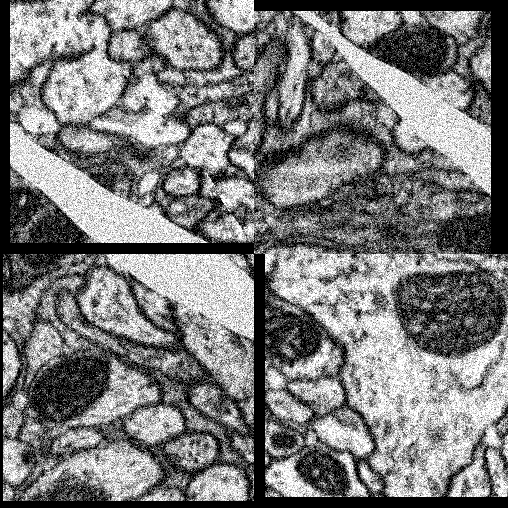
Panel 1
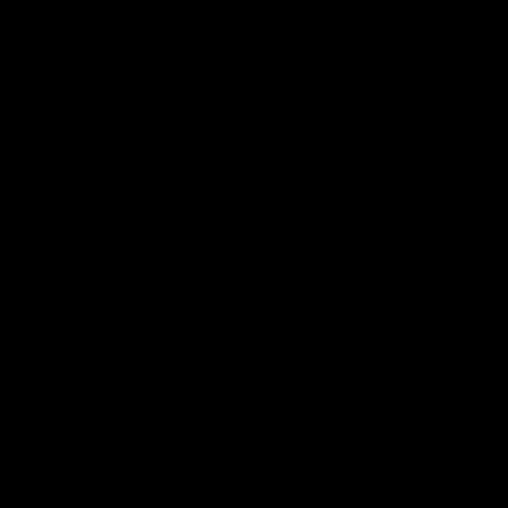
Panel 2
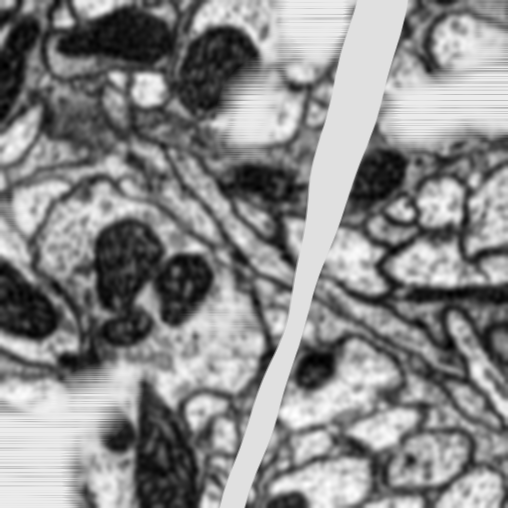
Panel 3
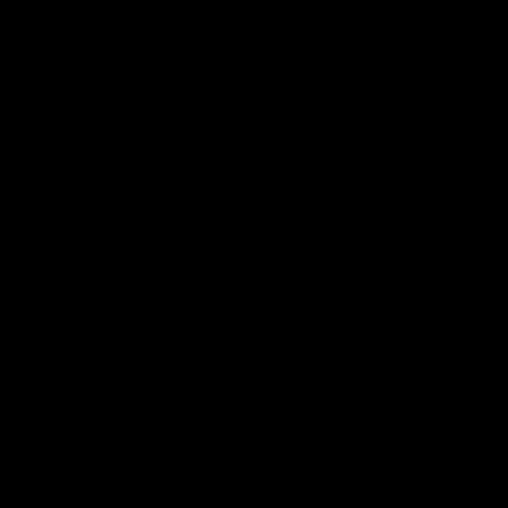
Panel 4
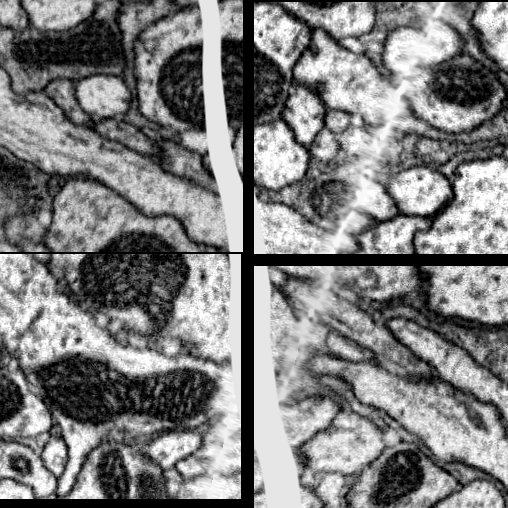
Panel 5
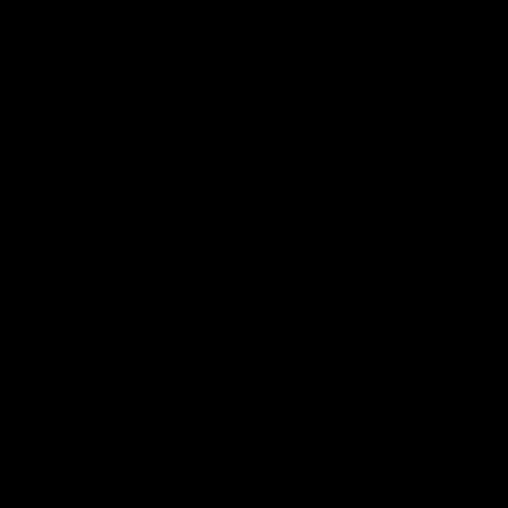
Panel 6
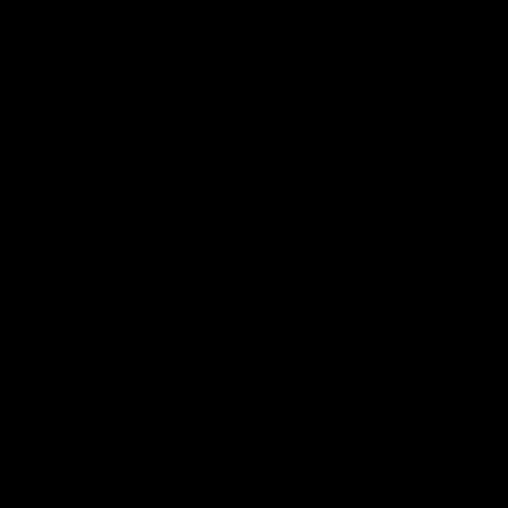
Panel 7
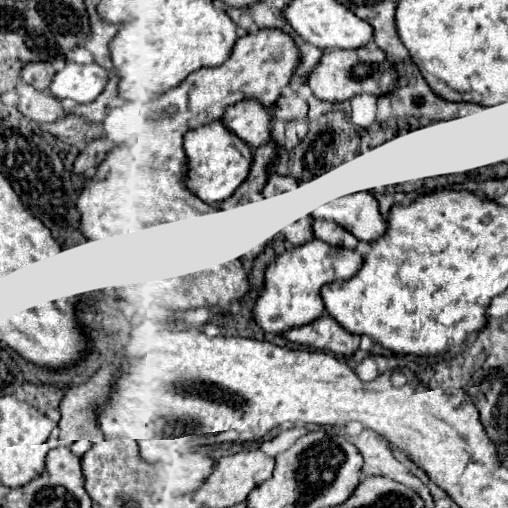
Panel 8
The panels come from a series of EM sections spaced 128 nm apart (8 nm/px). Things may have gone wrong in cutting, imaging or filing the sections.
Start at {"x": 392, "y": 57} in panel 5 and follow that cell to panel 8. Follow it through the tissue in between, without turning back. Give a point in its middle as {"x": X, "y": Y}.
{"x": 319, "y": 19}

